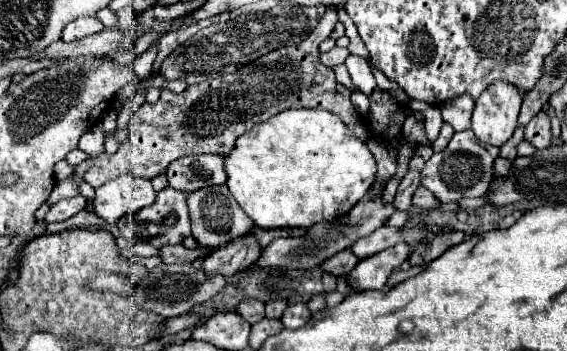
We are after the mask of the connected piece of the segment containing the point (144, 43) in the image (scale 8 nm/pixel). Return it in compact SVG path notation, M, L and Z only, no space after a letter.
M169 32L166 33L146 33L144 37L141 37L136 41L135 47L134 47L134 54L136 56L141 55L148 47L154 43L154 41L159 41L164 35L166 35Z

